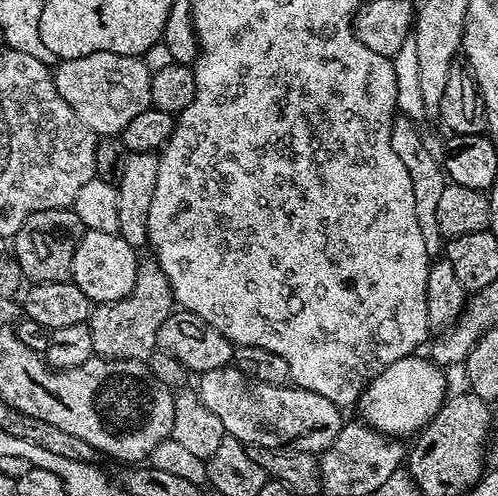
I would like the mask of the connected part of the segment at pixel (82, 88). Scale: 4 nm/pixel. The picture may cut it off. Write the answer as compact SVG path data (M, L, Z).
M91 53L87 57L62 59L53 71L53 80L67 105L75 109L79 121L92 129L98 137L105 135L120 136L121 130L134 117L139 117L147 108L153 106L151 101L151 77L153 72L145 64L144 58L135 55L120 55L119 53Z

